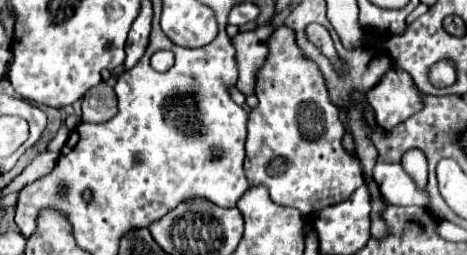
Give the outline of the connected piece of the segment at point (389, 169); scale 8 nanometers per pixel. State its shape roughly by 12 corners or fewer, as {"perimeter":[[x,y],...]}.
{"perimeter":[[378,163],[372,177],[384,201],[400,207],[428,201],[400,163]]}

